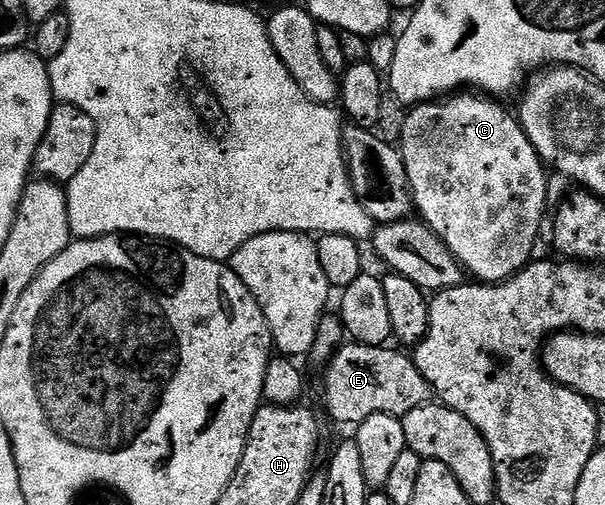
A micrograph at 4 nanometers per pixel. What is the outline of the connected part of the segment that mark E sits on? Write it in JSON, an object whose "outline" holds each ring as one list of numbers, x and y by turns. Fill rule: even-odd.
{"outline":[[346,342,337,349,324,372,325,408,337,424,356,426,375,414,406,416,411,410,428,404,431,400,427,378,419,374,412,355,393,346,376,348]]}

